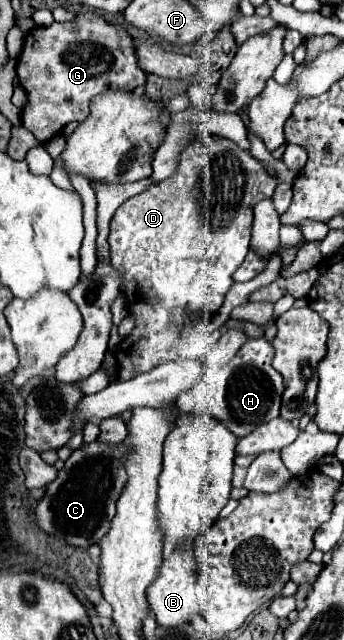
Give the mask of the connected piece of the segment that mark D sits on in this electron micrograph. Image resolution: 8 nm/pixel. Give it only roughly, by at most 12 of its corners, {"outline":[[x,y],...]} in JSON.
{"outline":[[222,138],[120,204],[120,382],[218,312],[276,180]]}

